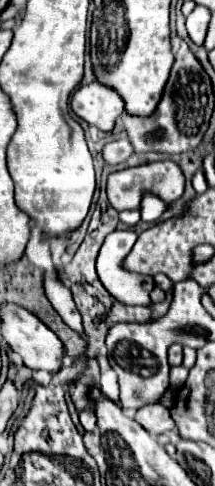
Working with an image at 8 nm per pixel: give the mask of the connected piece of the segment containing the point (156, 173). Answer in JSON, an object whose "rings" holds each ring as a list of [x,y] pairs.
{"rings":[[[158,161],[158,163],[146,163],[140,167],[130,167],[124,171],[116,171],[110,175],[108,179],[108,199],[110,205],[116,211],[124,211],[124,209],[140,209],[140,201],[144,193],[154,193],[156,197],[160,197],[168,207],[182,197],[184,193],[184,185],[186,185],[186,177],[182,173],[182,169],[166,169],[166,163],[174,163],[174,161]]]}

